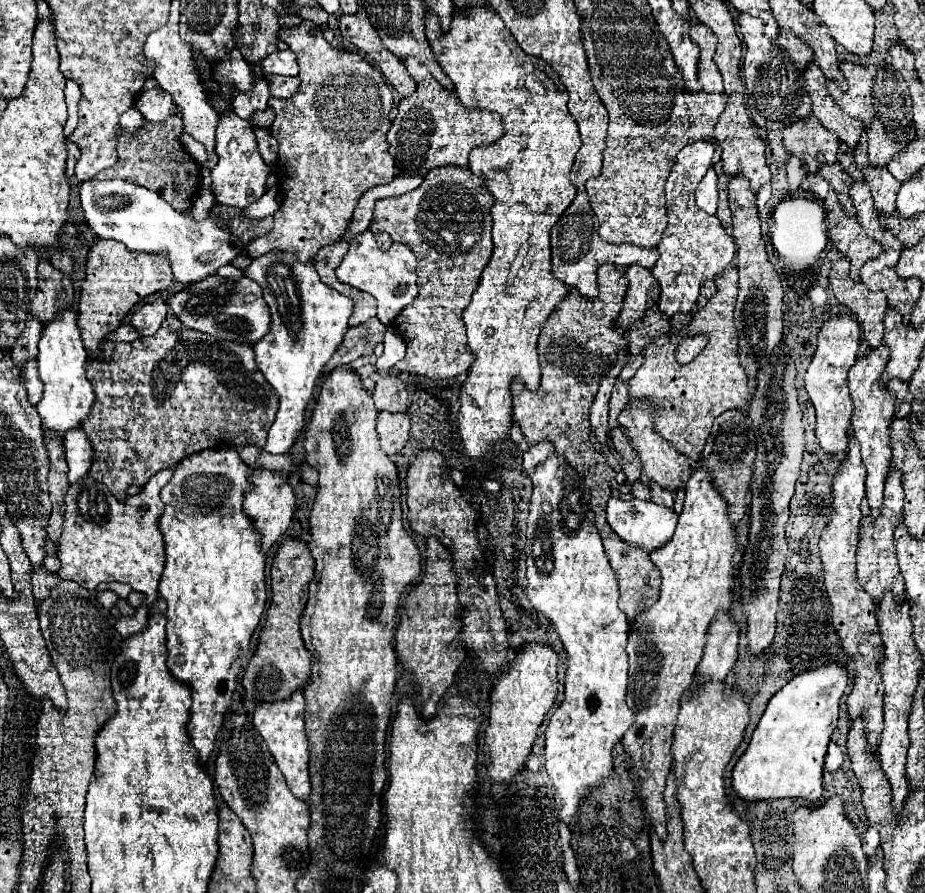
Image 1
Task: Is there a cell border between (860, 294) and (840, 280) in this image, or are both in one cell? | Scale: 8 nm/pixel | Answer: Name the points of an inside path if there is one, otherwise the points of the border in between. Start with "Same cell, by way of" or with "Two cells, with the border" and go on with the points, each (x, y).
Same cell, by way of (844, 295)

